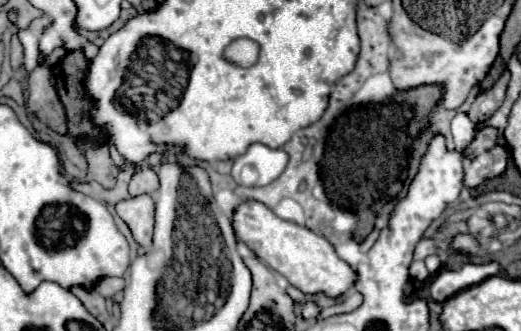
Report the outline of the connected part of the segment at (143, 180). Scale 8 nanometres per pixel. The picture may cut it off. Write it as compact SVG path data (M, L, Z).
M139 168L129 184L129 194L141 196L141 194L153 194L155 190L157 190L157 174L149 168Z

